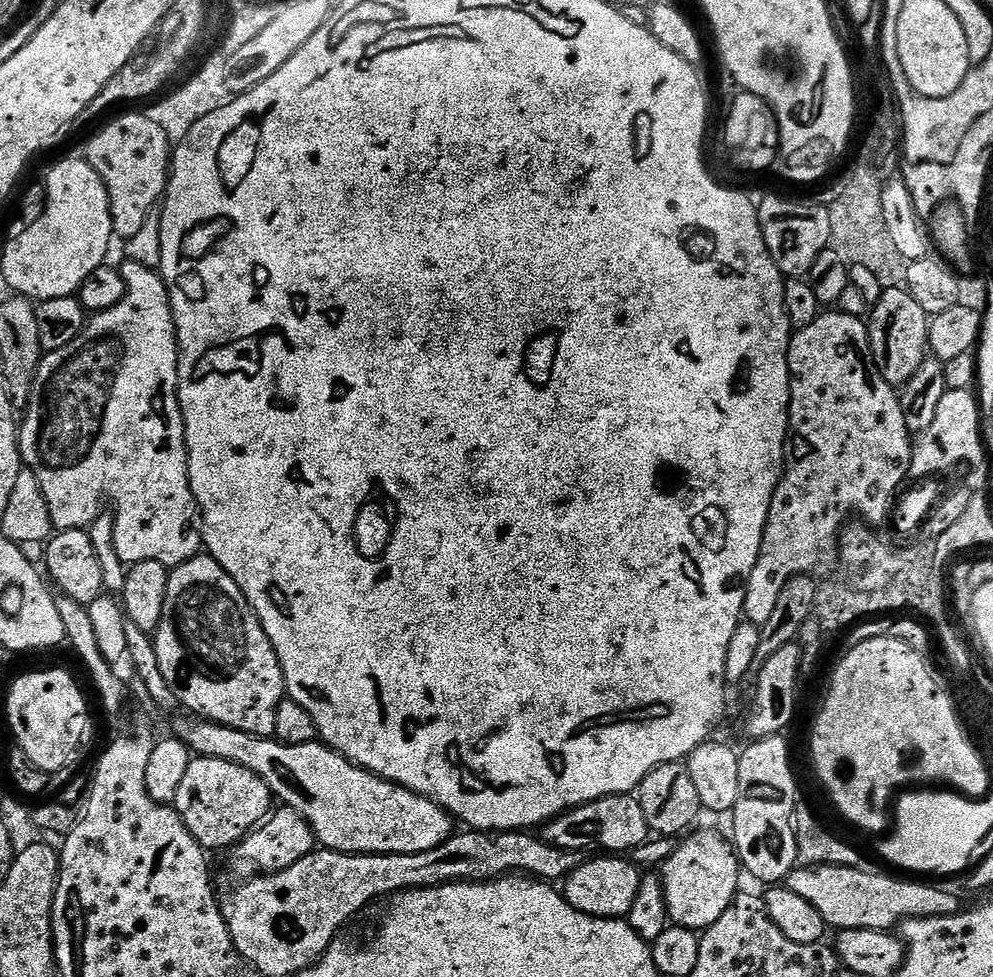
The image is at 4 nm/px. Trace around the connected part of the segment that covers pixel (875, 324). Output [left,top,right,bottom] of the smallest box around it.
[867,286,930,386]

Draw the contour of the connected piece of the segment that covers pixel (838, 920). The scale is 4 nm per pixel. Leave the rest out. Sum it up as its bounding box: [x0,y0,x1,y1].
[786,864,962,932]

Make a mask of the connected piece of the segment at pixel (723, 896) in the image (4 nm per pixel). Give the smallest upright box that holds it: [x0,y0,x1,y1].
[662,832,742,930]

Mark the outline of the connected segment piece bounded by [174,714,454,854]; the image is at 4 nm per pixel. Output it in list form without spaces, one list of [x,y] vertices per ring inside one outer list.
[[[191,715],[184,717],[176,724],[175,739],[181,740],[187,748],[191,748],[196,756],[213,756],[226,762],[234,762],[246,766],[262,782],[268,784],[273,797],[281,805],[300,812],[302,818],[308,820],[312,833],[317,841],[329,852],[350,852],[353,854],[422,854],[426,850],[434,850],[434,846],[442,846],[454,835],[453,817],[442,806],[438,806],[425,796],[406,790],[400,784],[383,780],[365,768],[360,768],[343,754],[329,748],[323,742],[290,746],[281,744],[275,738],[261,738],[254,734],[246,734],[242,730],[234,730],[230,726],[222,726],[213,720],[193,719]]]

